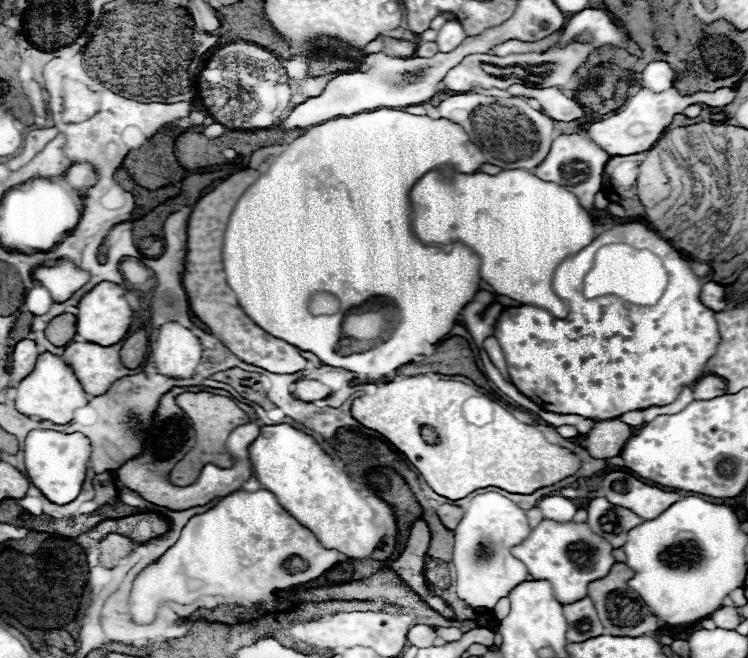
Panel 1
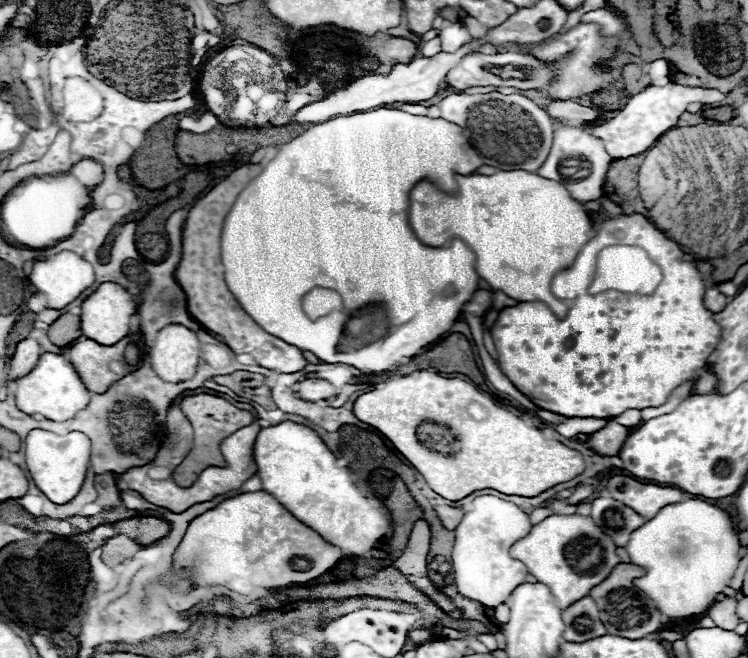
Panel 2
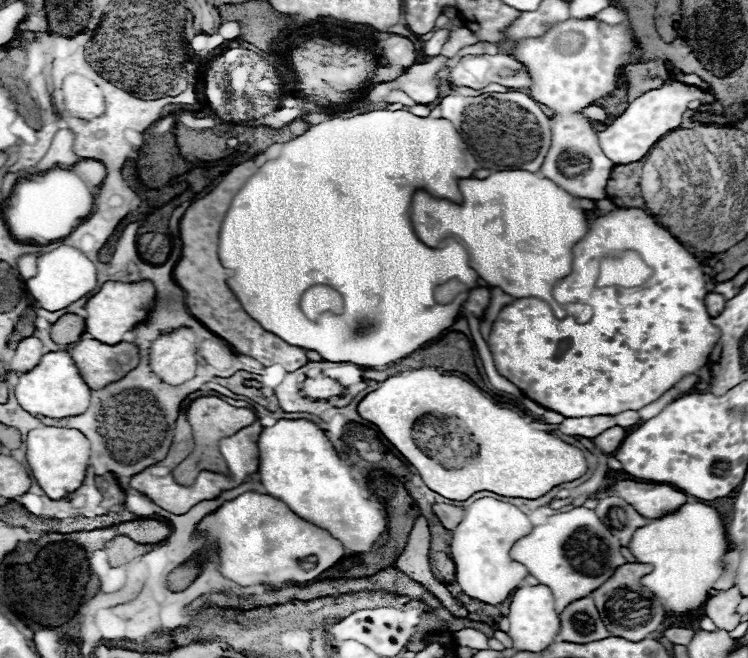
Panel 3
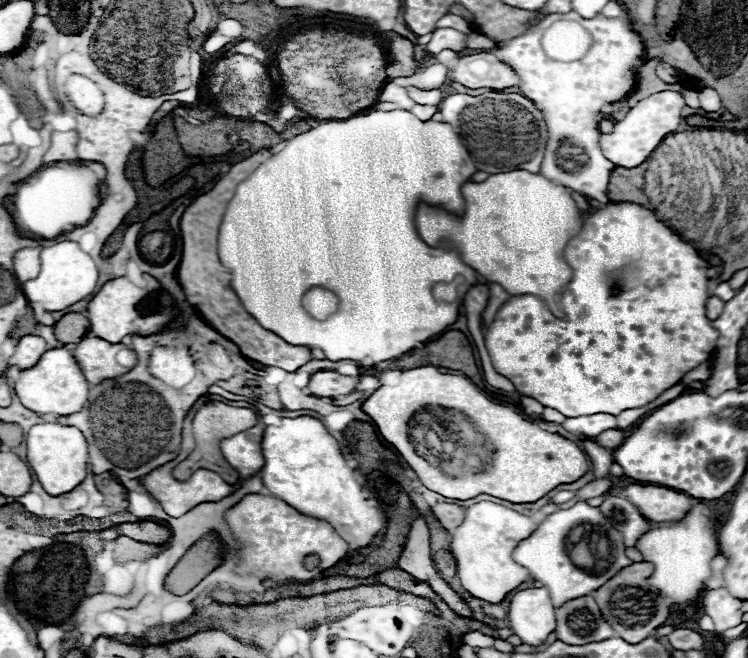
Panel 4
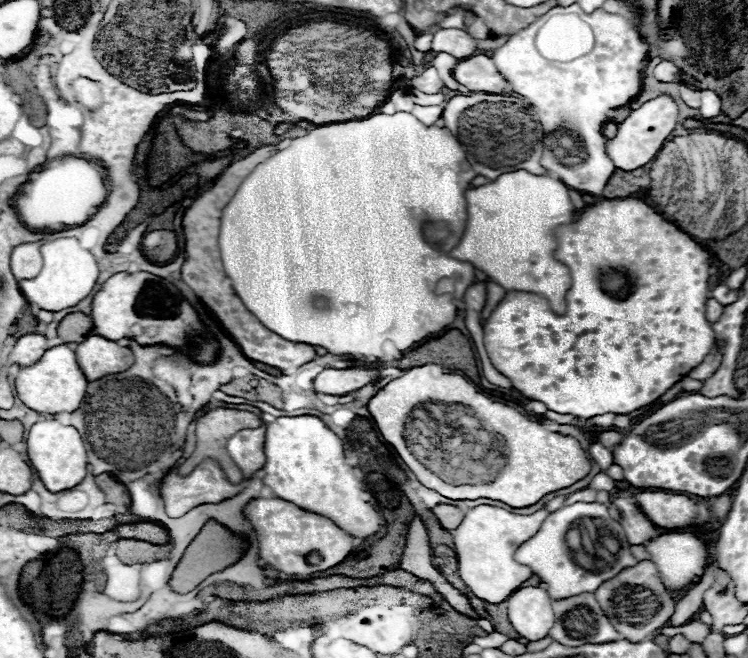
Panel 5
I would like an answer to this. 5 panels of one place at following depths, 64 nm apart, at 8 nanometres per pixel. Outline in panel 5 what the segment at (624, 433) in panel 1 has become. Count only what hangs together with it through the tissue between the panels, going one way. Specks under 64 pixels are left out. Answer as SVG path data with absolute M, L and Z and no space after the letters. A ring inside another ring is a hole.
M604 430L604 432L598 434L598 442L602 446L606 446L606 448L612 448L612 446L622 442L622 432L618 432L618 430Z

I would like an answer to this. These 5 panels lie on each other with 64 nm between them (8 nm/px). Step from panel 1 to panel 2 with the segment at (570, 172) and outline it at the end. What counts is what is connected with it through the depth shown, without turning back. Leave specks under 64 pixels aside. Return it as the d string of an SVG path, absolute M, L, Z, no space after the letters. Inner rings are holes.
M560 126L554 130L554 144L546 162L536 170L538 176L556 180L568 188L568 192L578 202L590 202L602 196L602 184L606 178L606 168L610 166L610 156L606 154L602 142L588 134L586 126Z

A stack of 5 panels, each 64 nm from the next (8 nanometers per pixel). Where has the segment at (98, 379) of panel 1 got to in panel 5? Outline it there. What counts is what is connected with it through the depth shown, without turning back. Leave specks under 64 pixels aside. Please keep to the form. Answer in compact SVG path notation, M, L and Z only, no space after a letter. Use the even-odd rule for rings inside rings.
M90 334L84 342L76 346L78 364L84 372L84 376L92 382L106 374L124 372L134 364L132 350L126 346L120 346L112 340L106 340L102 336Z

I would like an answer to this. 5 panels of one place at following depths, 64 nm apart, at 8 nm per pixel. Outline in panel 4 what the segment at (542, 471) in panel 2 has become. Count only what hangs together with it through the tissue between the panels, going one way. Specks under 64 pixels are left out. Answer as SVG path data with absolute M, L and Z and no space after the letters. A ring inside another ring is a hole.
M436 366L404 370L394 382L380 386L362 404L362 412L368 414L374 420L374 424L378 426L378 432L390 444L394 444L394 448L402 454L402 458L418 474L420 482L428 490L438 492L446 498L448 498L448 482L454 482L456 492L460 492L462 500L474 498L478 494L492 494L496 498L510 500L516 504L536 502L542 496L546 496L550 490L554 490L556 486L570 484L570 482L582 478L590 468L588 456L574 442L538 428L538 424L528 422L522 414L518 414L506 406L494 404L468 378L454 376L454 374L440 374L440 368L436 368ZM428 406L462 412L474 424L474 428L486 436L486 440L492 444L494 450L490 456L492 462L486 462L482 472L466 474L460 478L448 478L438 468L430 466L422 456L416 454L412 442L408 440L408 422L420 408L428 408Z

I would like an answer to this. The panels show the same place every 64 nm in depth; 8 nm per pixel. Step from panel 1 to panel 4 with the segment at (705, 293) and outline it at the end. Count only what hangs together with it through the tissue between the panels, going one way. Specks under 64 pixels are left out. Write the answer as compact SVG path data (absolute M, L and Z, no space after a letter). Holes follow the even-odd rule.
M710 296L706 302L706 316L710 320L716 320L722 314L722 308L724 308L724 302L718 296Z

